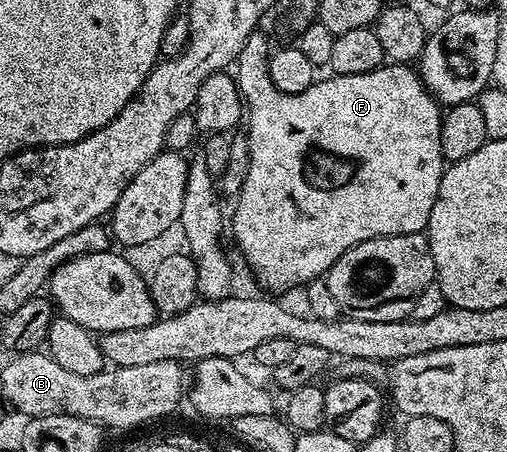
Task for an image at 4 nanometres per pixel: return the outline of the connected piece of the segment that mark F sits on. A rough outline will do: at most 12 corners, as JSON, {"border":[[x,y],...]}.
{"border":[[414,66],[233,74],[249,173],[229,231],[271,291],[418,235],[445,170]]}

